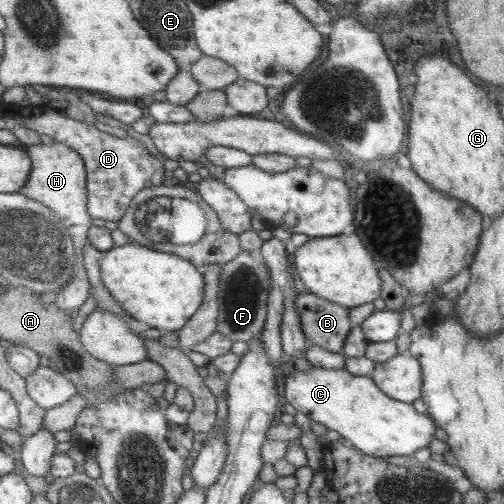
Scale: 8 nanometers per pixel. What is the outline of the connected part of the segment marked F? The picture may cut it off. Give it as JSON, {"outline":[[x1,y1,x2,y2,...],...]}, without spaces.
{"outline":[[242,250,236,259,225,263,221,275,220,317,218,331,230,338,233,342,245,341,249,343,255,337,263,336,268,317,268,298,272,289,272,276,267,263,260,254]]}

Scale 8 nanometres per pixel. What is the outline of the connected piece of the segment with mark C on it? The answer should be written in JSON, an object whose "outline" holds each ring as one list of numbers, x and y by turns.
{"outline":[[313,367,309,372,292,368,286,376,284,397,312,422,336,431,358,450,374,457,413,456,416,450,431,446,435,429,439,428,431,416,419,414,413,404,385,394,372,377,355,375,344,368]]}

